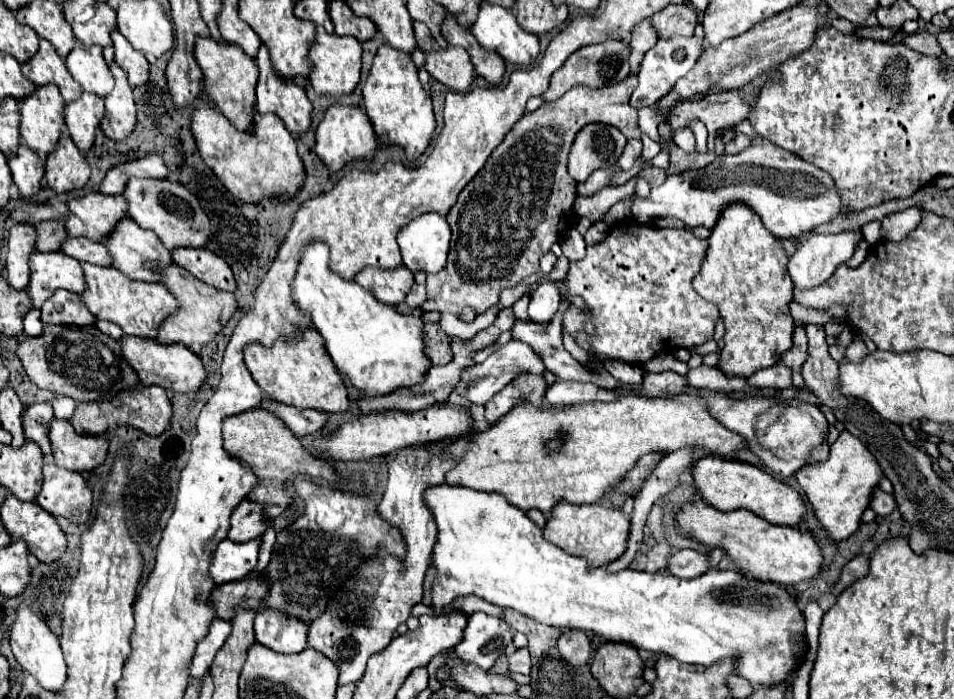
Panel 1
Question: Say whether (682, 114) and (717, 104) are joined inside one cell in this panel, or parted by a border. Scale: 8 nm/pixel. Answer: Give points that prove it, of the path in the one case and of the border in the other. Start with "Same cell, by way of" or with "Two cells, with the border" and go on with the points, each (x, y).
Same cell, by way of (700, 113)

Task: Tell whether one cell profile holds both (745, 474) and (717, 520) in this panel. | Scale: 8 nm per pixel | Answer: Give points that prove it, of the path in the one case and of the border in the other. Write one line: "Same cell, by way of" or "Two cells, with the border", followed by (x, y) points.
Two cells, with the border (698, 498), (712, 505), (715, 509), (719, 509), (719, 511), (729, 512), (736, 511), (737, 509), (746, 509), (773, 525), (794, 527)

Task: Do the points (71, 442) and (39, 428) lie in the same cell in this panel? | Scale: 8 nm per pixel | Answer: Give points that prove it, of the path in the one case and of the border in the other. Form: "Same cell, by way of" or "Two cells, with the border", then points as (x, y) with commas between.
Two cells, with the border (54, 418), (54, 421), (51, 423), (49, 433), (49, 439), (51, 440), (54, 455), (54, 464)

